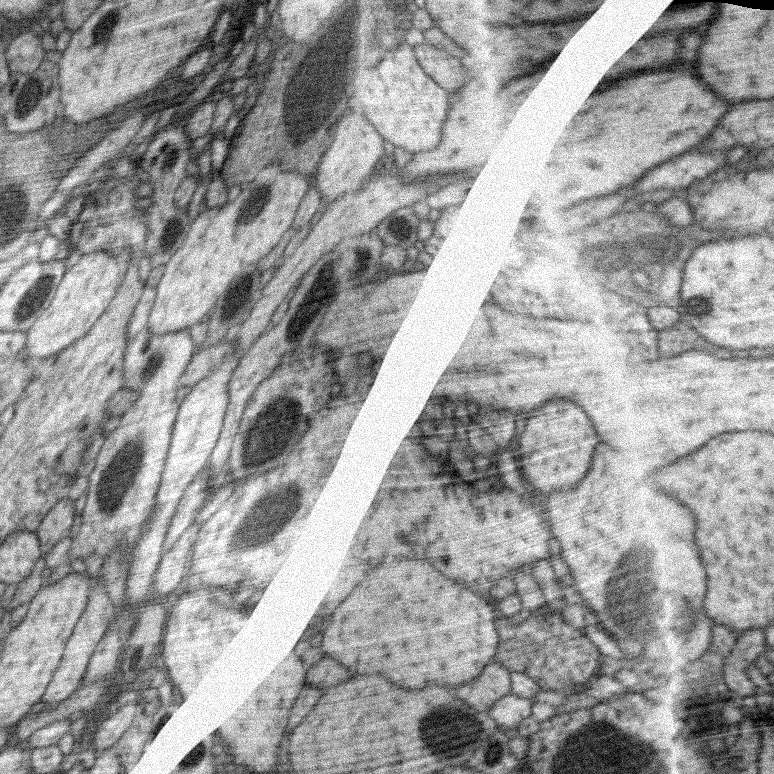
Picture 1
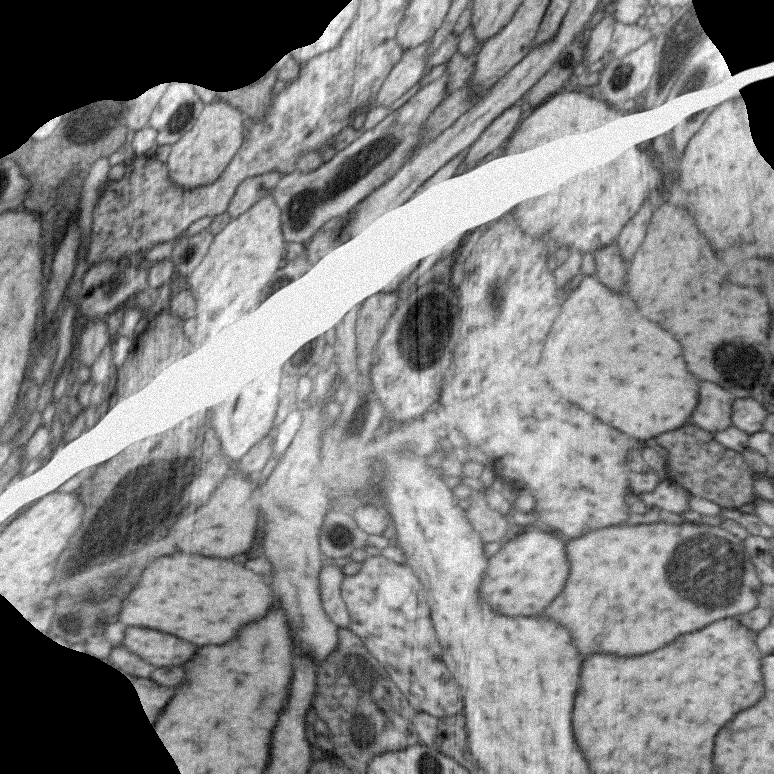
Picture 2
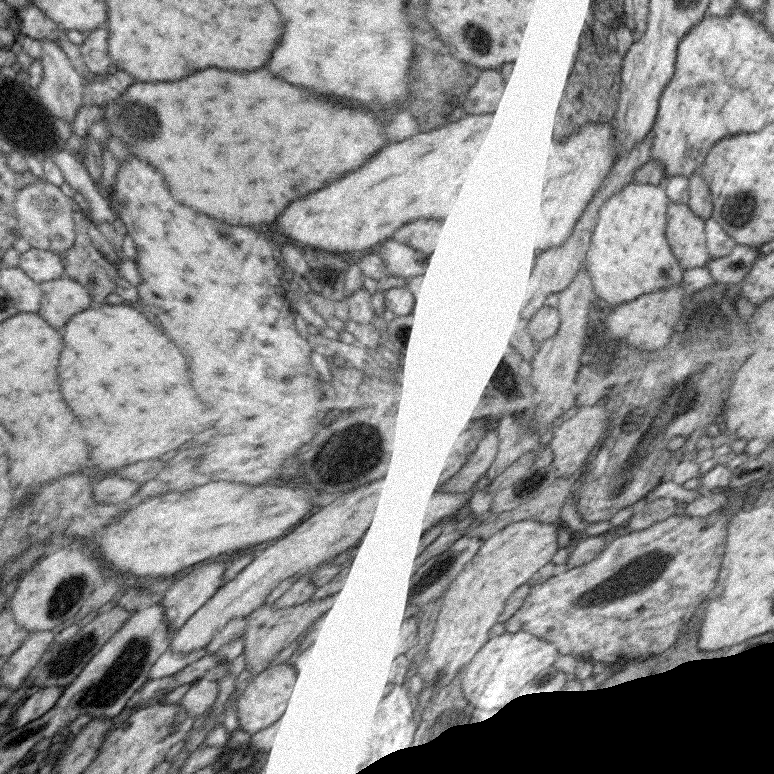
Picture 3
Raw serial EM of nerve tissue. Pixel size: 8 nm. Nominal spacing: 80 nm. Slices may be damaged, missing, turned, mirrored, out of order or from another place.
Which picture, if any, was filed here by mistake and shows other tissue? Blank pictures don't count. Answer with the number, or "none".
none

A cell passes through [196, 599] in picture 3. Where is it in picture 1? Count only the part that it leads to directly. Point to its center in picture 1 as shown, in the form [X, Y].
[169, 573]

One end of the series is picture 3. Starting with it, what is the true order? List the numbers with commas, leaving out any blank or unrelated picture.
3, 2, 1

